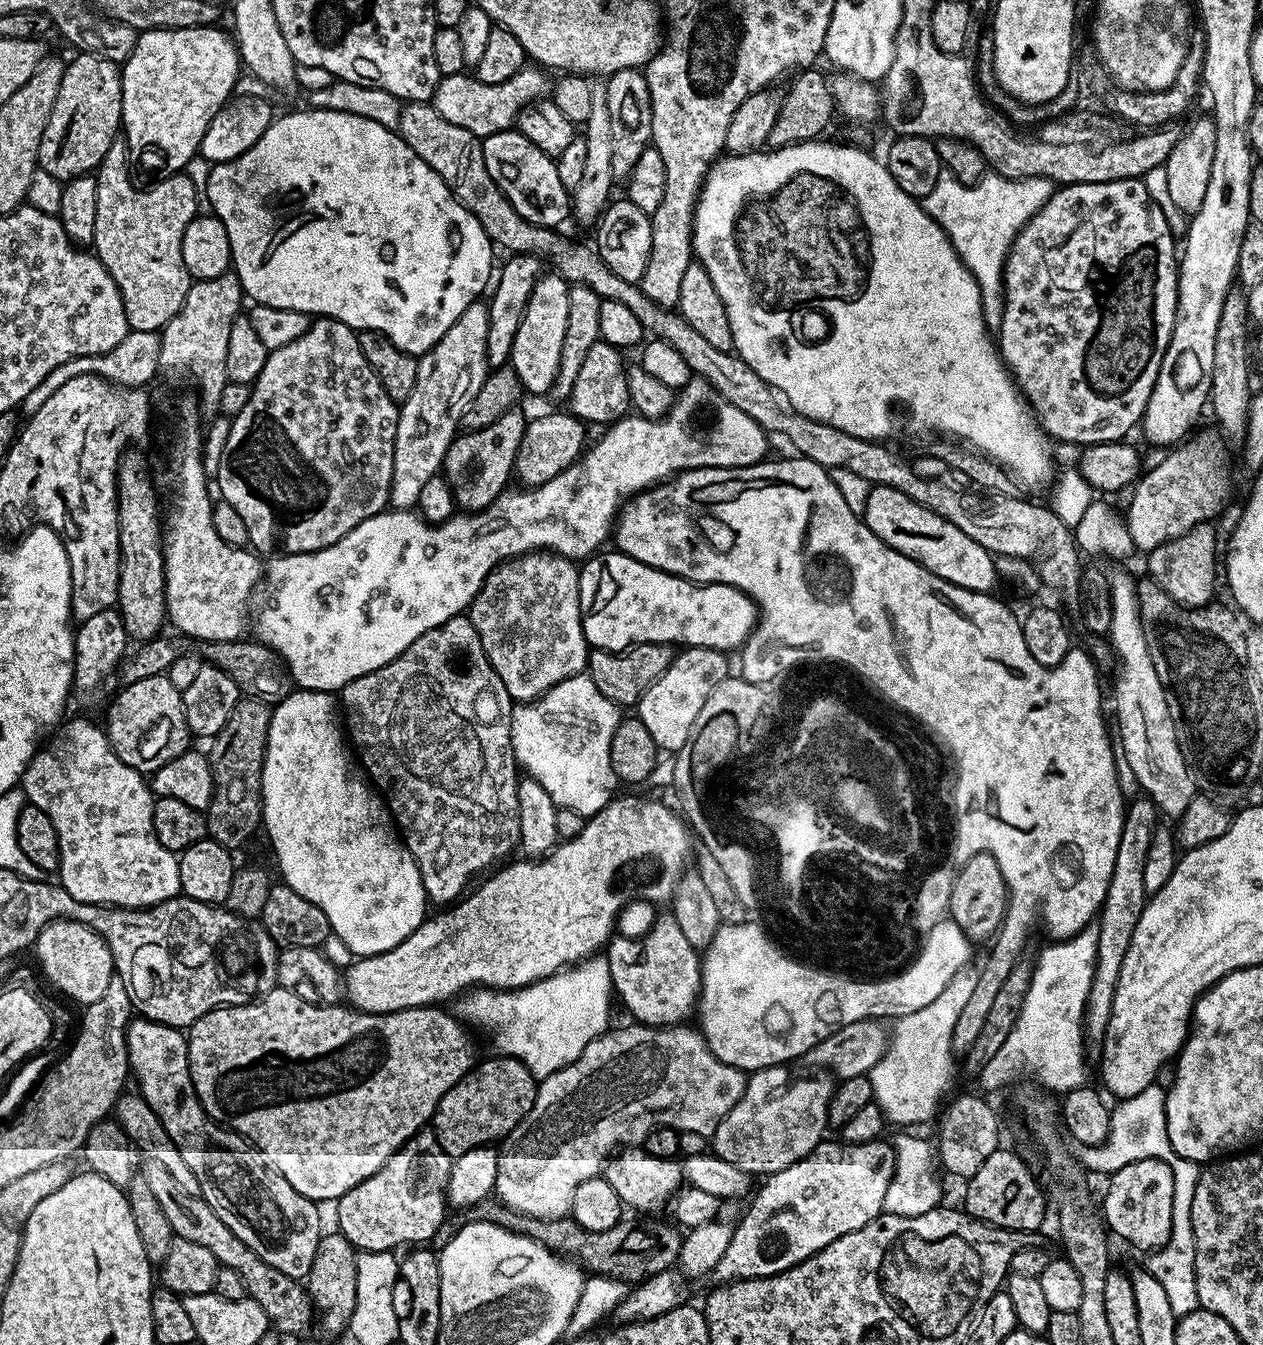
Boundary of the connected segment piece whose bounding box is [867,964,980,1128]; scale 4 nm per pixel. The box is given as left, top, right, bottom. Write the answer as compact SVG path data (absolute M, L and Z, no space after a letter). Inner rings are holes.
M969 964L954 974L954 978L930 1005L893 1021L888 1049L867 1075L873 1102L879 1106L889 1123L892 1121L908 1128L910 1124L922 1124L933 1118L941 1092L948 1084L947 1076L954 1059L951 1045L954 1025L968 999L974 994L979 977L979 969Z

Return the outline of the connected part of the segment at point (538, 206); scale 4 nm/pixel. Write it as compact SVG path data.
M509 130L483 137L486 170L490 170L490 178L506 194L510 206L522 214L530 222L540 224L544 228L561 227L560 223L570 216L570 192L562 186L562 178L558 178L556 161L548 156L530 138L526 138L518 130Z

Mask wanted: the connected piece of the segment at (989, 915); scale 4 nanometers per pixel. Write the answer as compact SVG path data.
M979 852L959 865L956 876L951 877L952 889L948 903L948 916L973 942L991 941L1000 931L1008 911L1008 883L1004 880L998 862L988 852Z

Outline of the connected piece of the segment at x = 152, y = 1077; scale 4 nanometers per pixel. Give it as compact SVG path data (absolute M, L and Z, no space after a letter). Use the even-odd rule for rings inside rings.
M136 1018L128 1026L128 1067L131 1075L136 1076L140 1083L139 1095L158 1114L166 1134L178 1146L178 1154L186 1161L186 1166L194 1174L200 1187L199 1196L258 1254L262 1262L274 1266L274 1270L282 1270L290 1278L303 1281L312 1269L314 1254L318 1250L318 1242L322 1235L320 1229L320 1212L317 1201L306 1198L286 1182L281 1172L277 1172L259 1148L248 1143L237 1132L231 1131L210 1119L206 1110L200 1105L196 1091L192 1085L192 1075L188 1073L188 1041L185 1033L178 1028L171 1028L168 1024L155 1024L152 1020Z

